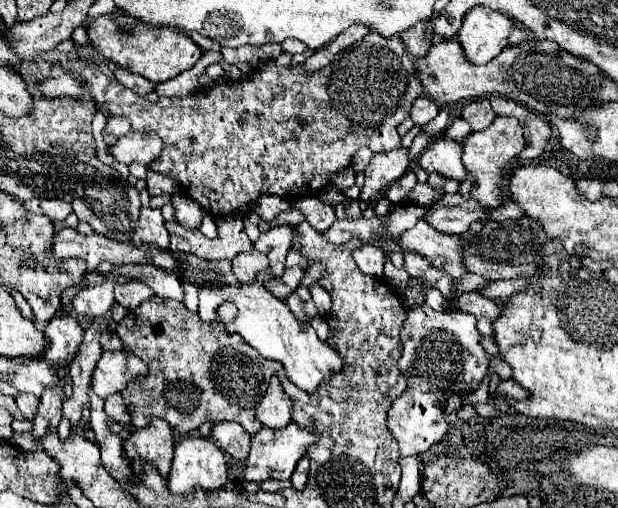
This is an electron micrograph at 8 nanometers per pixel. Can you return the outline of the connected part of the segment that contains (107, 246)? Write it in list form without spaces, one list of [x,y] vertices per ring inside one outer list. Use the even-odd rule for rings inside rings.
[[[62,229],[54,233],[54,255],[60,259],[82,257],[88,269],[94,271],[102,259],[110,261],[114,267],[120,265],[142,265],[148,263],[148,247],[136,247],[132,243],[120,243],[104,235],[80,235],[76,229]]]

